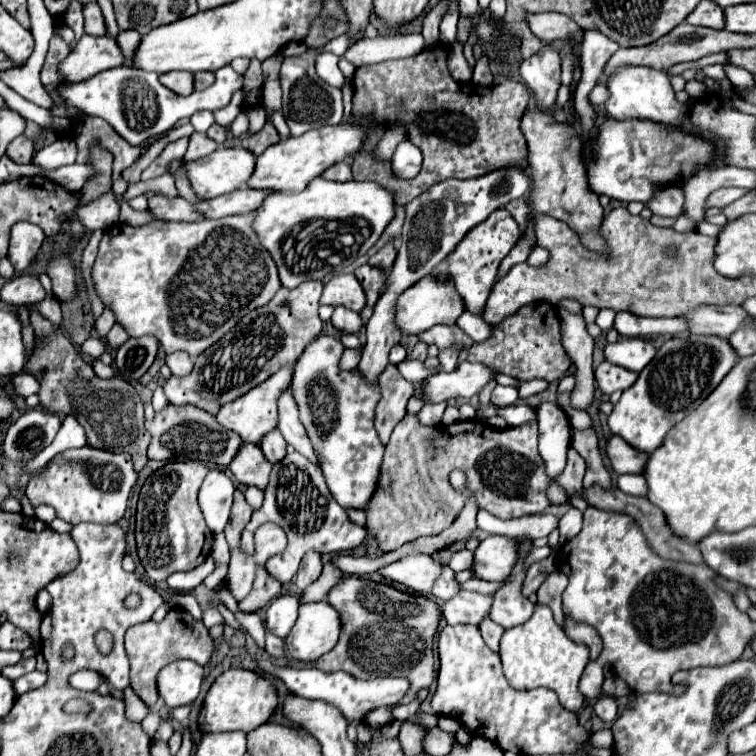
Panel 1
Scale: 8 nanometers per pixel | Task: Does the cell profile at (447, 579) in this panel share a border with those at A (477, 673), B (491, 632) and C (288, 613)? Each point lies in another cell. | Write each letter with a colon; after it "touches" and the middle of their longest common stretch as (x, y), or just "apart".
A: apart
B: apart
C: apart

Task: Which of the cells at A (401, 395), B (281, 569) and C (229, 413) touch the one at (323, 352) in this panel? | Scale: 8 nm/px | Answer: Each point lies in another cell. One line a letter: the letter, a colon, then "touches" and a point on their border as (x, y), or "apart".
A: touches (374, 414)
B: touches (334, 497)
C: touches (290, 377)

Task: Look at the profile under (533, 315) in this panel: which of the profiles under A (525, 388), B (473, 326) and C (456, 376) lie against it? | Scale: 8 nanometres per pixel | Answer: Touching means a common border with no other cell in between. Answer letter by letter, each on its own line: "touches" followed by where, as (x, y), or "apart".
A: touches (535, 378)
B: touches (486, 339)
C: touches (483, 363)

